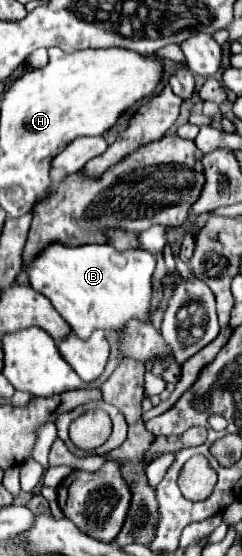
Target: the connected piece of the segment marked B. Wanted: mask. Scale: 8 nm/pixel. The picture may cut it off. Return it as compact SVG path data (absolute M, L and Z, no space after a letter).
M82 244L82 246L48 246L30 264L30 284L44 294L58 310L78 338L90 338L94 330L122 332L130 320L150 320L152 300L152 272L154 254L144 250L118 252L110 244Z

